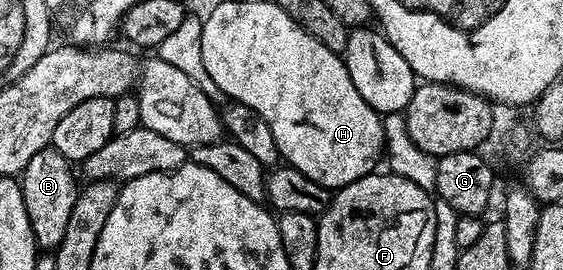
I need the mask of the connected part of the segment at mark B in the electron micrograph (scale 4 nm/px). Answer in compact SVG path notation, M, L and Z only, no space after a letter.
M46 148L35 152L35 156L27 160L19 175L27 217L37 245L42 251L56 251L57 245L63 240L63 232L67 232L67 220L71 216L71 208L75 208L79 193L79 182L73 179L73 170L74 167L59 151Z

